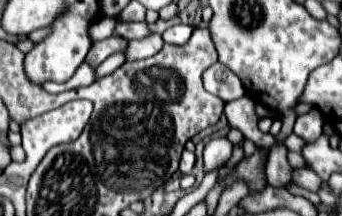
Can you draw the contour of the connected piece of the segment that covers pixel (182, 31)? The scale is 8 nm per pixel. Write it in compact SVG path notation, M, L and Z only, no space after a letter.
M179 23L179 25L169 27L169 29L163 33L163 39L165 39L167 43L173 43L173 45L183 45L183 43L189 41L191 31L193 31L191 25L183 25L183 23Z

